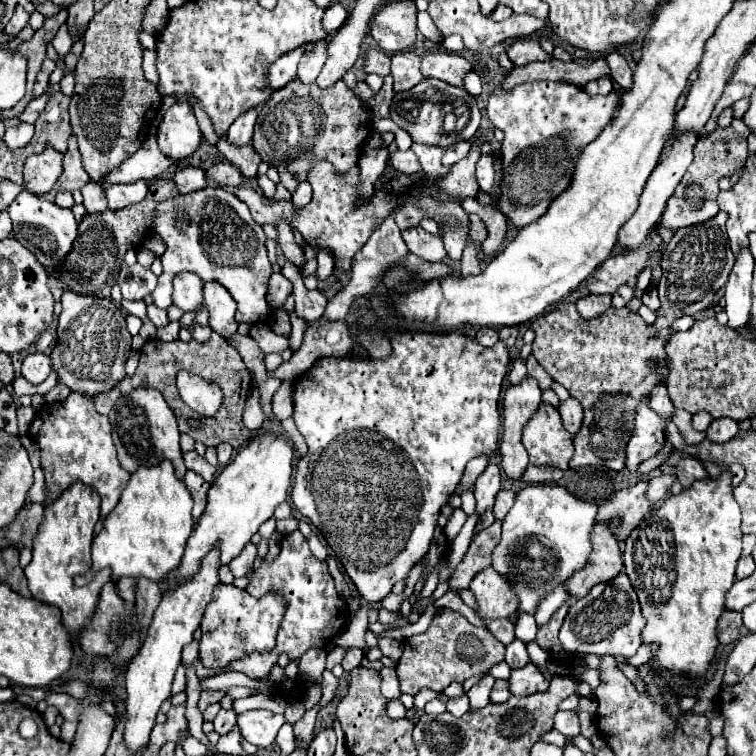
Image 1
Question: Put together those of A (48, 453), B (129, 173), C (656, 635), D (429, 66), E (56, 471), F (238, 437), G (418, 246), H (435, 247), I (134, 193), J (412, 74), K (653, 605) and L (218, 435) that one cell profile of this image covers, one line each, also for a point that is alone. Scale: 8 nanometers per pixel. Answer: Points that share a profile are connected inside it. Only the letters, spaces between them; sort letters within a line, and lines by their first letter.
A E
B
C K
D
F L
G H
I
J

